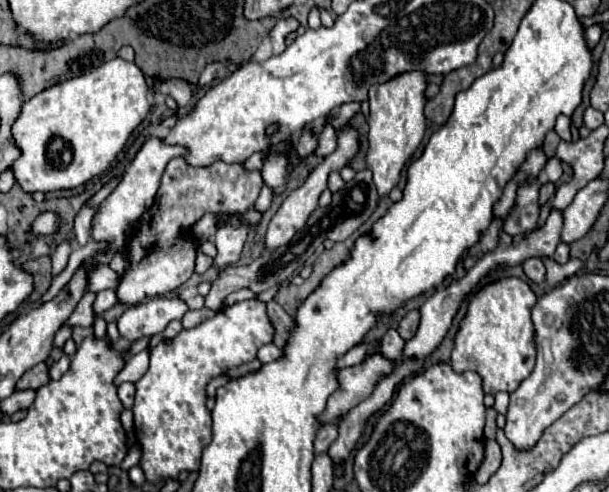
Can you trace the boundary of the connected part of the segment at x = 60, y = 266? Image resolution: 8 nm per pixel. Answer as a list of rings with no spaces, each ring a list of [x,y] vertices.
[[[62,243],[56,253],[52,255],[52,275],[60,275],[68,263],[68,255],[70,255],[70,245],[68,243]]]

